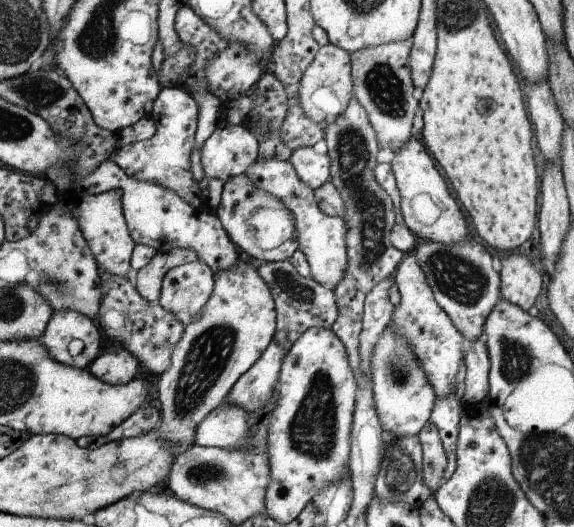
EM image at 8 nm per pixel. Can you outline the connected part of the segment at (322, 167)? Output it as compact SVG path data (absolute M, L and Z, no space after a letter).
M312 147L296 149L290 155L300 180L313 191L319 189L331 176L331 159L328 155L317 154Z

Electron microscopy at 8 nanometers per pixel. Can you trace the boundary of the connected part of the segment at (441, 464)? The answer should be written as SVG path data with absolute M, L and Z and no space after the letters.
M428 421L417 437L423 450L423 483L431 490L434 497L446 478L447 456L439 430L433 422Z

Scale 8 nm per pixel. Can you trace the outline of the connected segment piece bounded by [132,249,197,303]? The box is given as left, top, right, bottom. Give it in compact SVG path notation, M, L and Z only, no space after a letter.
M172 249L170 252L156 253L145 267L132 274L136 290L147 301L158 302L165 274L196 259L197 251L194 249Z

